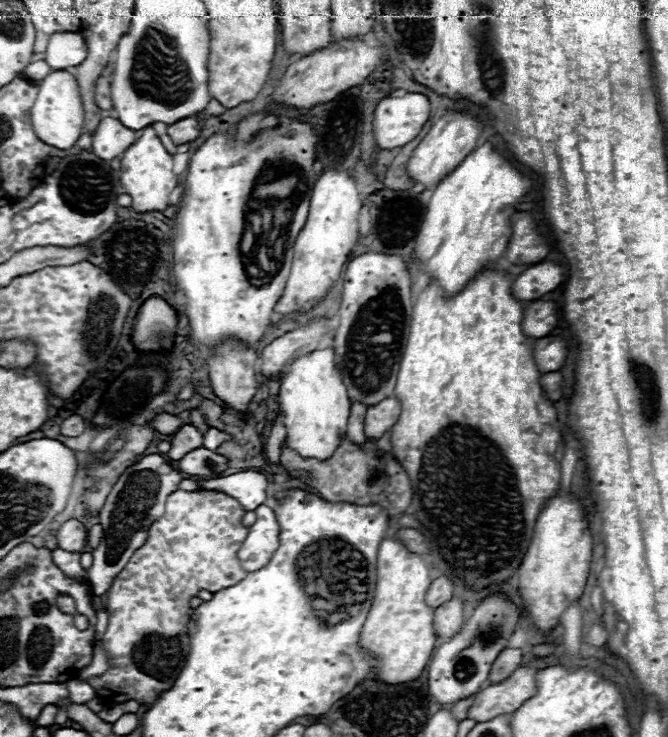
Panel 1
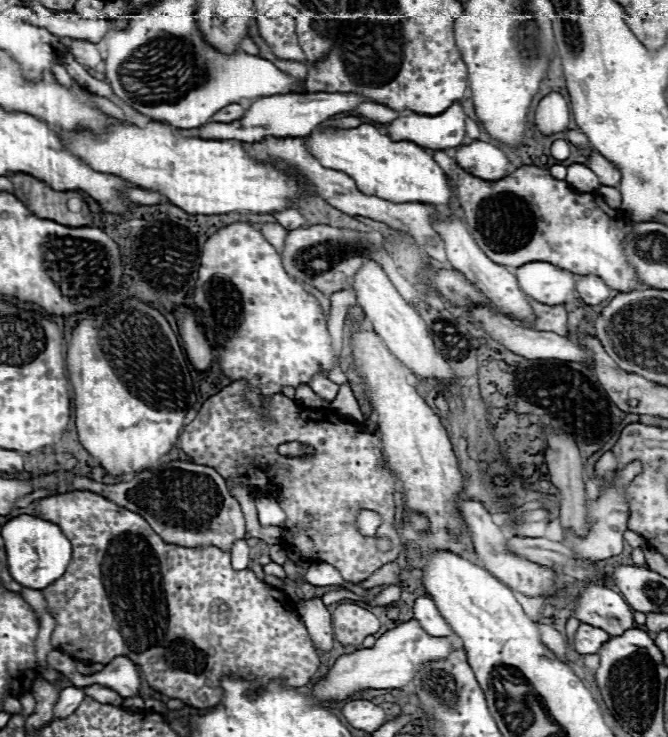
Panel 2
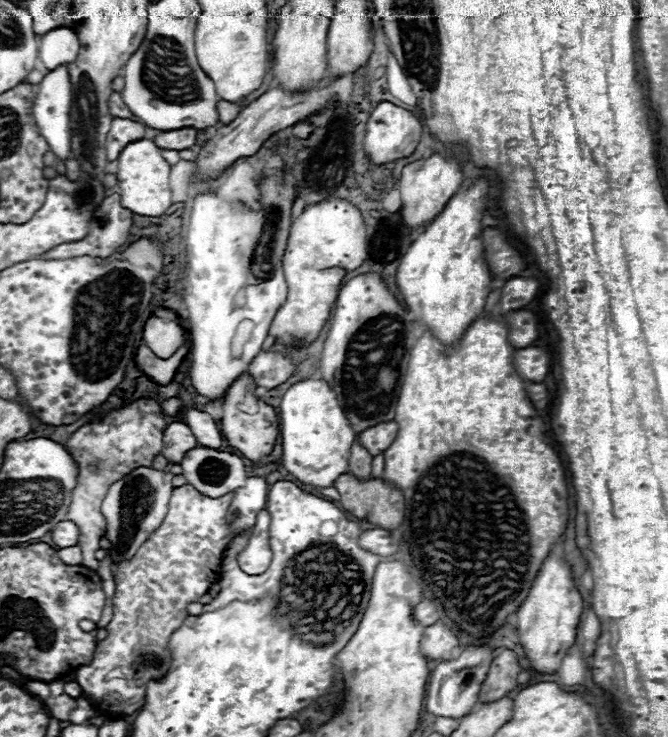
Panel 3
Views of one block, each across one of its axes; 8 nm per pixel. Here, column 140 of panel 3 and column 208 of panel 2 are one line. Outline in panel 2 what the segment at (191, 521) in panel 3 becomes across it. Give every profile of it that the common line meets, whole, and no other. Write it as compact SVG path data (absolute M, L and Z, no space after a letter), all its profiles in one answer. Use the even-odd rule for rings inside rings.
M88 490L42 498L36 510L38 518L54 522L72 542L72 560L64 576L50 590L42 590L48 614L56 620L50 640L54 650L88 664L108 664L118 656L128 656L146 674L150 688L200 710L220 702L218 680L224 674L258 680L260 688L274 678L284 678L290 686L304 686L316 674L318 652L286 592L264 586L248 568L232 570L230 552L166 544L142 516Z

